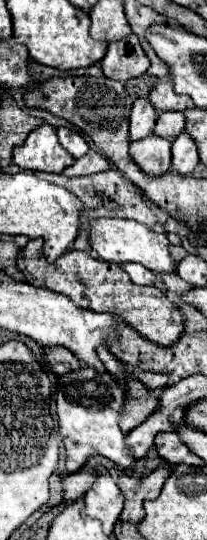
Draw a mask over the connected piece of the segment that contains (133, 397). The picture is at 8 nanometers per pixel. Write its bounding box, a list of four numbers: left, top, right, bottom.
[119,379,159,433]

